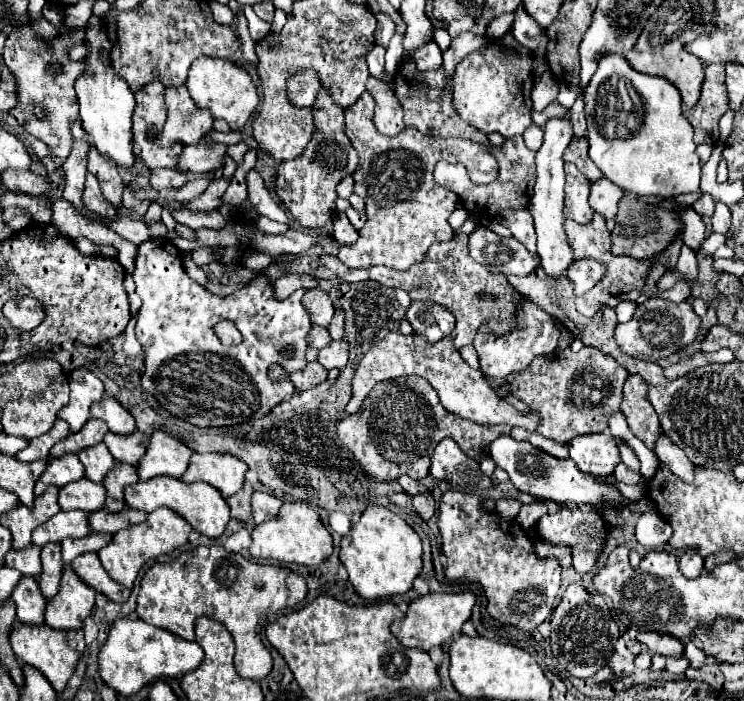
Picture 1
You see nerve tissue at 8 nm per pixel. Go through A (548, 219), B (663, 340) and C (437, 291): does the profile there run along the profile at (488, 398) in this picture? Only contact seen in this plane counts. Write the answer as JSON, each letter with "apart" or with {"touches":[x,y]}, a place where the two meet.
{"A":"apart","B":"apart","C":{"touches":[453,343]}}

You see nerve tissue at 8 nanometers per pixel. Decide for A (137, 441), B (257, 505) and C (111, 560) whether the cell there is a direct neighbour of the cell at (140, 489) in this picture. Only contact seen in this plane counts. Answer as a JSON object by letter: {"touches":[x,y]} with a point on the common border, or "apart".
{"A":"apart","B":"apart","C":{"touches":[174,512]}}

